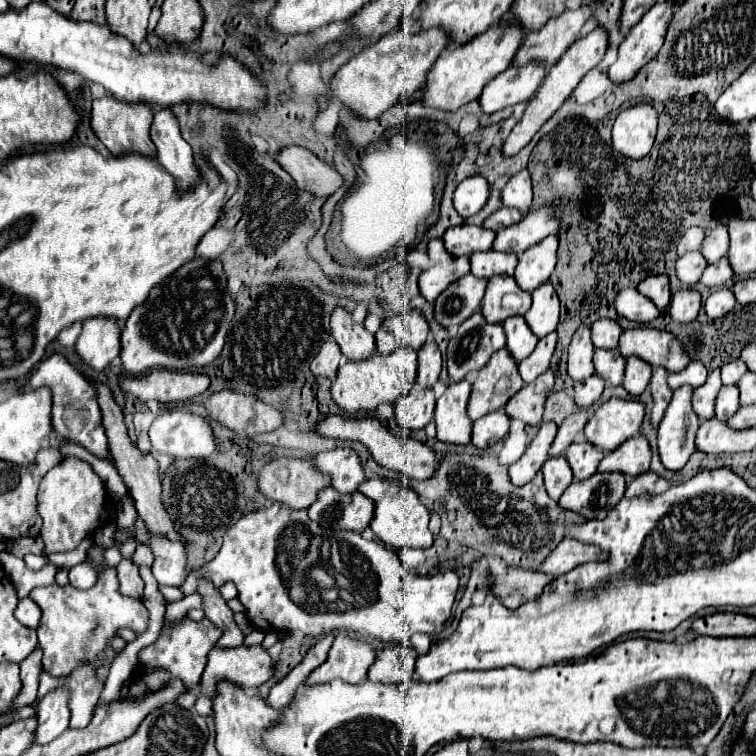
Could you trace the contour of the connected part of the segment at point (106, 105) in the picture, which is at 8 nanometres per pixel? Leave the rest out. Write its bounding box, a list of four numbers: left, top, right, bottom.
[90,97,156,159]

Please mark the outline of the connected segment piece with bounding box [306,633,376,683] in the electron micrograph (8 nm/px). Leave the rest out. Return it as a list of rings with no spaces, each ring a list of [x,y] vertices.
[[[340,633],[328,653],[328,659],[310,673],[306,683],[326,683],[332,679],[342,679],[346,683],[360,683],[366,679],[370,665],[374,663],[374,649],[364,641],[350,639]]]

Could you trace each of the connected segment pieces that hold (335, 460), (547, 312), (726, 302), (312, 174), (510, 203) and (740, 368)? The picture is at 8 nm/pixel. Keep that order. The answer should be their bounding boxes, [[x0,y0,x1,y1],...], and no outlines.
[[312,447,366,493],[524,285,560,339],[702,287,736,319],[274,147,342,197],[502,169,532,211],[722,361,746,385]]

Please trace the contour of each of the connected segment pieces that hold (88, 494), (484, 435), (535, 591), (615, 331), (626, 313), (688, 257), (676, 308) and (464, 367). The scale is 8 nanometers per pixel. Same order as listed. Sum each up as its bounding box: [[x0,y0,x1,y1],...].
[[38,457,108,553],[472,411,510,449],[488,567,554,609],[592,319,622,349],[612,289,660,325],[676,251,706,285],[670,291,700,323],[448,313,506,381]]

